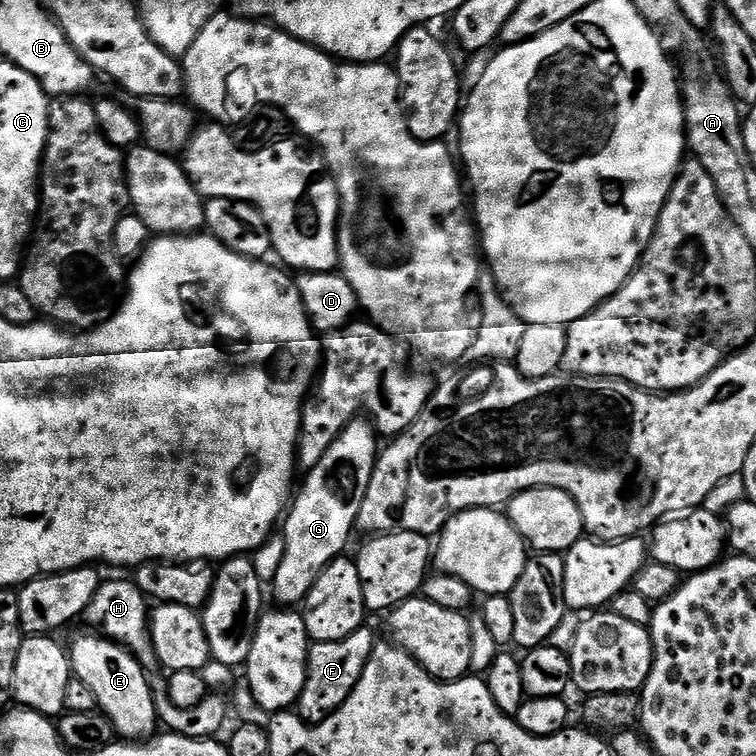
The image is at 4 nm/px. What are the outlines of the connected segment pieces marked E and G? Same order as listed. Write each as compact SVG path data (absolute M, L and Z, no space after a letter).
M103 634L80 636L70 644L70 659L75 679L86 682L94 698L98 698L98 709L107 720L112 721L117 737L128 742L140 742L151 737L158 728L156 715L156 692L148 681L145 665L139 664L135 656L121 644L115 644Z
M354 419L322 456L318 465L307 471L307 478L291 501L283 521L282 563L270 582L270 590L272 588L275 600L280 603L277 605L284 608L301 605L326 565L343 553L341 551L351 532L355 531L358 512L373 477L380 453L378 442L375 425L369 419Z

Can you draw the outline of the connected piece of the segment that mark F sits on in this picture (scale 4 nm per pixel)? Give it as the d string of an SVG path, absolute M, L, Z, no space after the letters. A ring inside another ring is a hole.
M359 628L338 642L313 643L309 647L306 686L298 701L298 715L309 726L326 722L326 718L333 716L344 705L346 698L350 698L354 686L358 686L362 670L366 670L366 662L370 662L370 654L378 643L377 637L372 637L370 628Z

